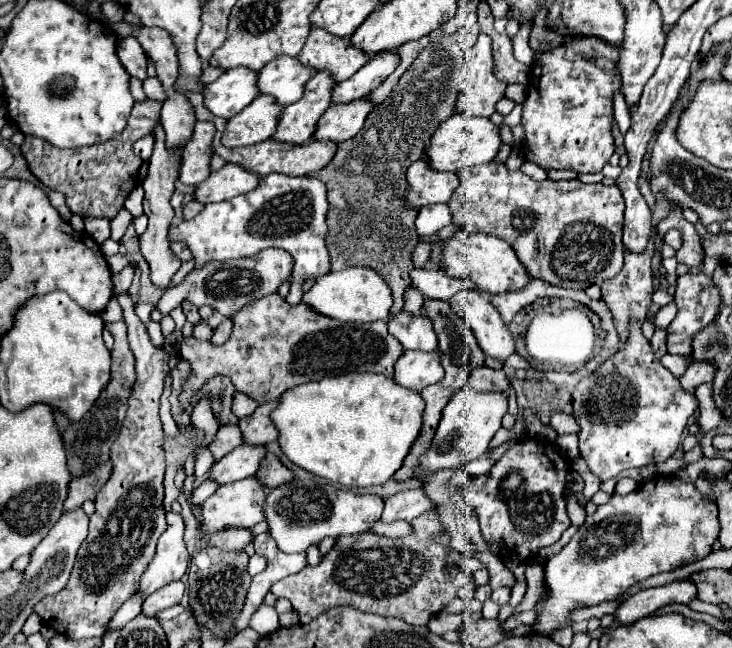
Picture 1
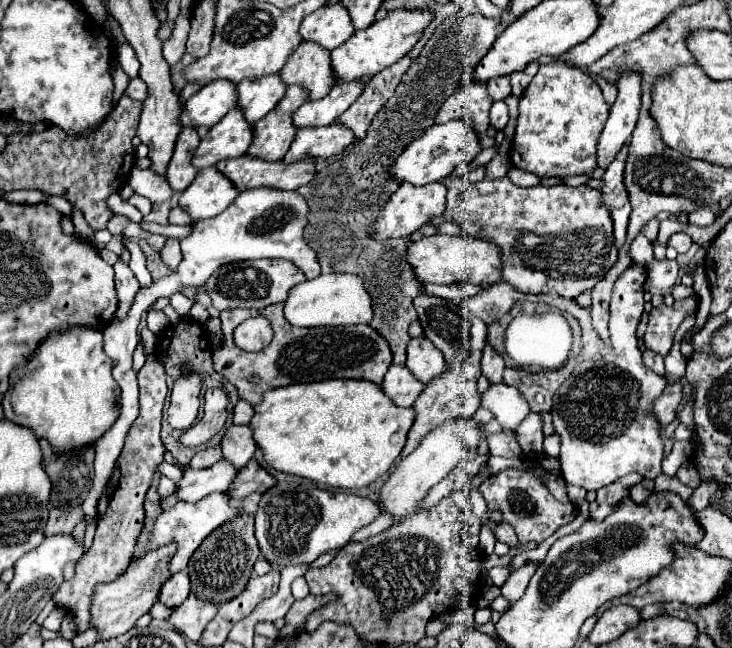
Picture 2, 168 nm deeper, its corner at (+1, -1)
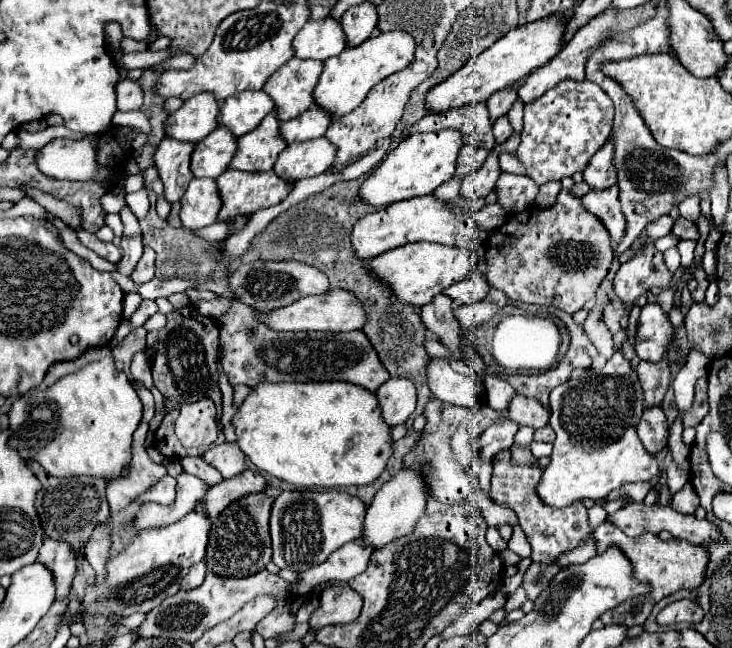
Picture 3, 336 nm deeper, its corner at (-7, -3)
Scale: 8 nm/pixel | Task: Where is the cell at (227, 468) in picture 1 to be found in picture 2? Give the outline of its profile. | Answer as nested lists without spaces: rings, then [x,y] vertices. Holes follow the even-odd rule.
[[[219,461],[207,469],[191,469],[187,467],[183,479],[177,483],[177,495],[181,501],[199,501],[209,493],[231,489],[231,481],[237,477],[235,465],[229,461]]]

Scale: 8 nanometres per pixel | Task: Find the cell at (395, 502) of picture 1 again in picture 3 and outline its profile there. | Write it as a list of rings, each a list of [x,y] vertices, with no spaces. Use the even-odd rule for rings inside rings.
[[[503,415],[497,423],[493,423],[491,427],[485,429],[483,437],[481,437],[481,457],[483,459],[493,459],[493,455],[501,449],[509,449],[513,445],[513,437],[517,433],[519,425],[515,425],[515,421],[511,421],[507,415]],[[483,441],[491,441],[491,447]]]

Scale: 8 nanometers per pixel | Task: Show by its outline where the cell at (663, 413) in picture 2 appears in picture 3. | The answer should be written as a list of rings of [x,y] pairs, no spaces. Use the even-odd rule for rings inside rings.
[[[653,407],[643,413],[643,419],[639,421],[637,427],[637,435],[643,447],[647,445],[647,451],[651,451],[651,455],[657,455],[661,449],[665,449],[669,433],[667,433],[663,407]]]

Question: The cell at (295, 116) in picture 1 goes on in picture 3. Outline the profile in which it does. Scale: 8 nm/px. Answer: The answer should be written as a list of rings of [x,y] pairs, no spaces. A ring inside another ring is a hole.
[[[273,111],[261,121],[261,125],[255,131],[237,137],[235,159],[231,159],[229,169],[249,173],[271,171],[279,153],[285,147],[287,143],[279,137],[279,119]]]

